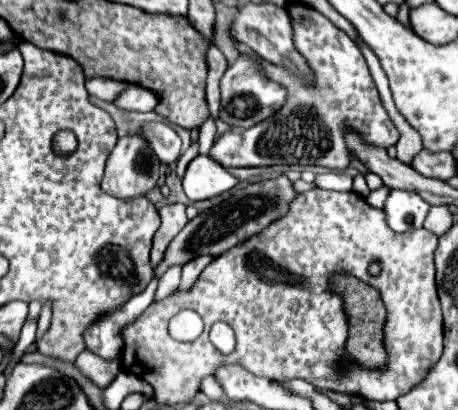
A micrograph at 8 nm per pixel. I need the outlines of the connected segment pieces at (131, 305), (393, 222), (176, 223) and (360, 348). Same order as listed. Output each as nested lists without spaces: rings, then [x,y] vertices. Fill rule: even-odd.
[[[154,276],[154,280],[146,286],[146,290],[142,290],[140,294],[134,294],[132,300],[126,300],[116,312],[96,318],[96,322],[92,322],[84,330],[86,348],[106,360],[118,358],[122,350],[120,330],[132,320],[136,320],[146,310],[146,306],[152,304],[156,288],[158,288],[158,276]]]
[[[392,188],[384,204],[386,222],[394,232],[408,232],[414,228],[422,228],[428,208],[430,204],[424,202],[420,194]]]
[[[168,204],[160,208],[160,218],[162,224],[158,228],[158,232],[154,234],[154,242],[152,242],[152,252],[150,252],[150,264],[156,266],[160,264],[168,244],[174,240],[174,236],[186,226],[188,218],[186,218],[186,206],[184,204]]]
[[[336,276],[332,286],[342,298],[344,298],[344,310],[350,320],[350,338],[348,338],[348,354],[354,358],[354,362],[376,368],[386,364],[386,352],[382,346],[382,326],[386,320],[386,310],[380,300],[380,294],[370,284],[364,284],[362,280],[354,276]]]

